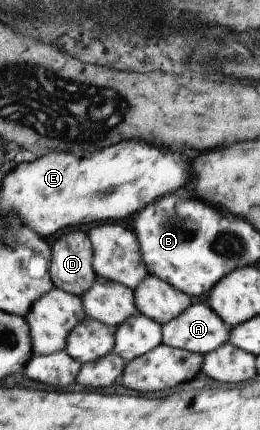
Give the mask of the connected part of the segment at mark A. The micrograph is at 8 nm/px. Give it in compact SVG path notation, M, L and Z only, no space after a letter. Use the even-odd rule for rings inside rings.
M192 303L179 317L162 325L163 343L172 348L208 354L229 342L230 328L208 306Z

